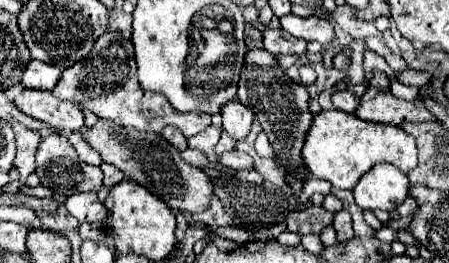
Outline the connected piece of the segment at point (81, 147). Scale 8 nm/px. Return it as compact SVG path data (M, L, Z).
M71 132L67 140L71 142L71 146L75 148L75 152L79 154L79 158L81 158L83 162L93 164L93 166L99 166L99 164L101 164L101 156L99 156L91 146L87 146L87 142L83 142L83 140L79 138L79 132Z

